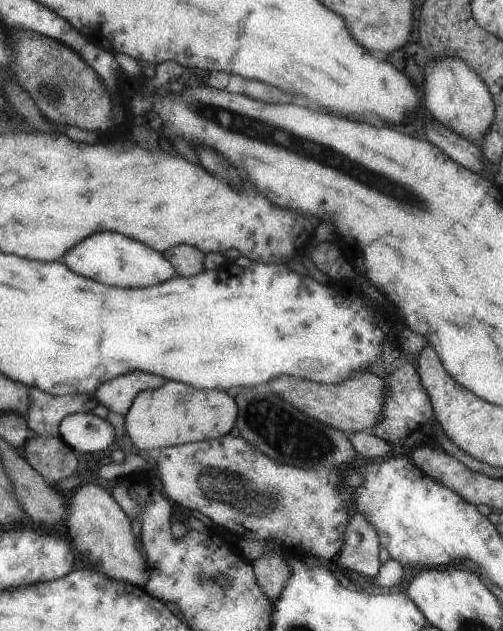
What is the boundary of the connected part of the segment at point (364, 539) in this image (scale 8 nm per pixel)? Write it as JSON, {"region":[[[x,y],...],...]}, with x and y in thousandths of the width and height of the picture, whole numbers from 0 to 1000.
{"region":[[[704,813],[684,838],[682,867],[664,886],[680,908],[708,906],[746,914],[751,910],[755,859],[740,830],[732,830],[720,815]]]}

